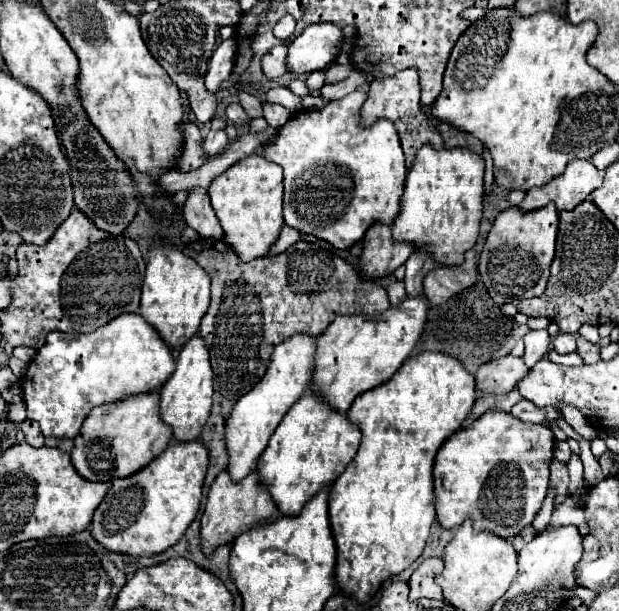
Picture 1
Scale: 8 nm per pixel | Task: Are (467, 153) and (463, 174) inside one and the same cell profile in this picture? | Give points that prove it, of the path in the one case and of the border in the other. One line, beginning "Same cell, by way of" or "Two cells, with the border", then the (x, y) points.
Same cell, by way of (467, 164)

